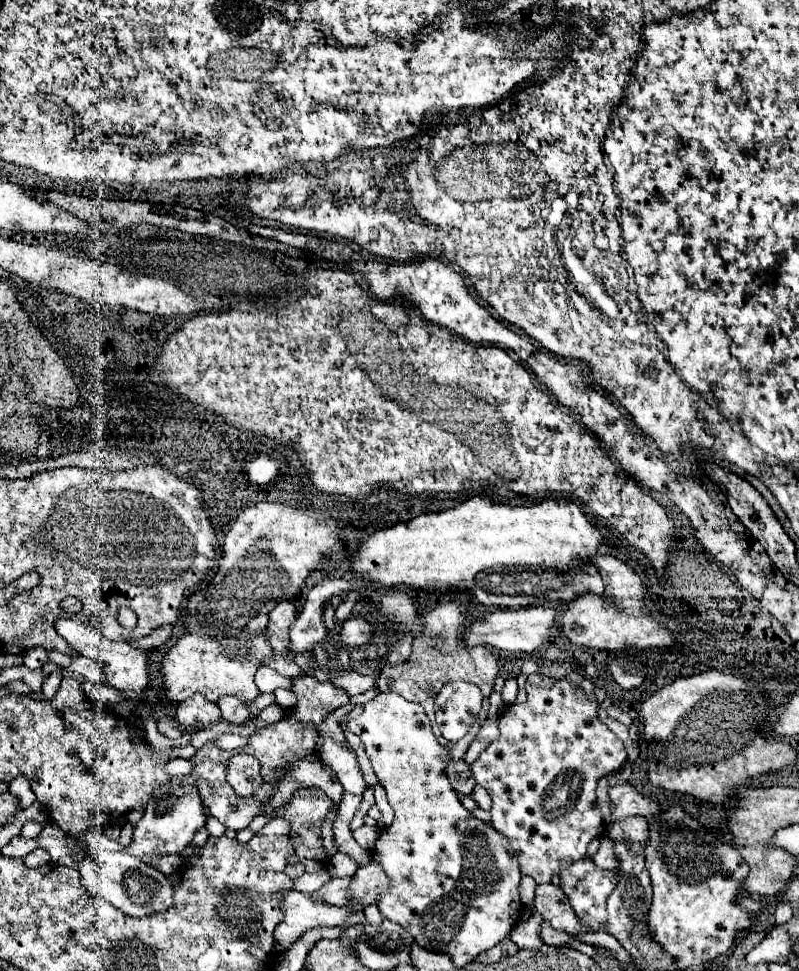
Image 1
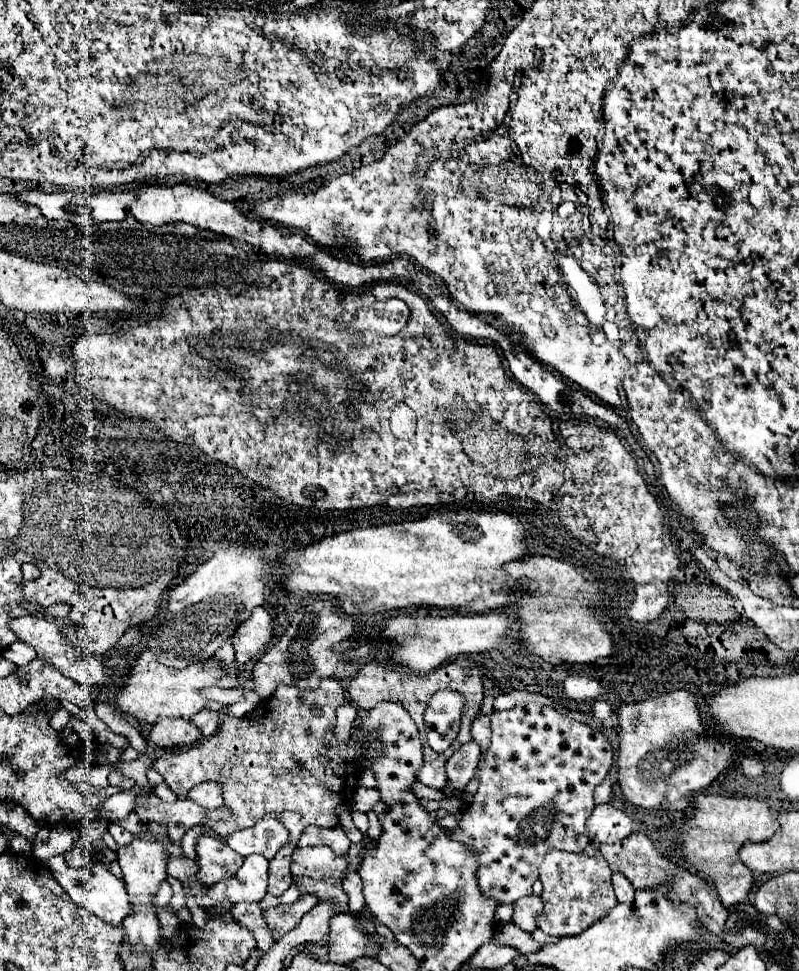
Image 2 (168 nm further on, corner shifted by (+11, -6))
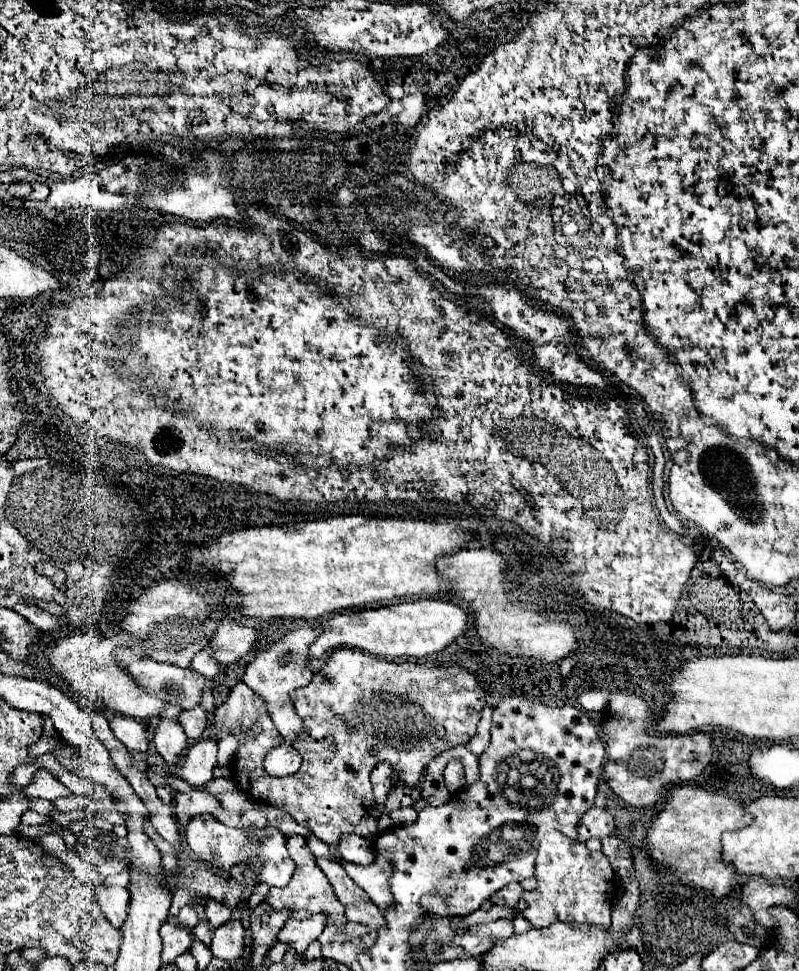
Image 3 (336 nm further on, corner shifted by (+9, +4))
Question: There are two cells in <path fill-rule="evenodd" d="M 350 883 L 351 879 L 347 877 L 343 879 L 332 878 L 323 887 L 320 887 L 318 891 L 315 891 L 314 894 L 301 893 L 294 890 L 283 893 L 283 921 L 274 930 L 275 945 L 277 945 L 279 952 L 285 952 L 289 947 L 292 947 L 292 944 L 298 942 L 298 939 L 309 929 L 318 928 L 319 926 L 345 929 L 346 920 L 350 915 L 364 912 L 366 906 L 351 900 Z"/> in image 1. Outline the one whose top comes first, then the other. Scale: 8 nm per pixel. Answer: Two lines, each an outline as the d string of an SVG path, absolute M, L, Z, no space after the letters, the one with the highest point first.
M347 877L343 879L332 878L323 887L320 887L318 891L315 891L313 894L314 901L319 901L319 904L343 907L351 900L350 883L351 879Z
M289 891L283 893L282 912L283 921L276 926L274 930L275 945L279 952L285 952L289 947L292 947L294 942L304 935L309 929L318 928L319 926L339 927L345 929L346 920L350 915L356 915L365 911L366 906L359 904L357 901L349 900L347 905L338 907L328 904L319 904L319 901L314 901L313 894L301 893L300 891Z

